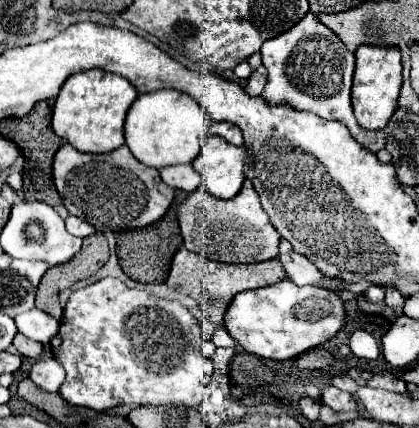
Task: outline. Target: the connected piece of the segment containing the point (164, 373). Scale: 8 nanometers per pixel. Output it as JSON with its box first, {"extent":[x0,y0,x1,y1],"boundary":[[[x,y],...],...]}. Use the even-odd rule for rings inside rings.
{"extent":[50,277,212,411],"boundary":[[[104,277],[92,285],[72,291],[64,307],[58,335],[50,341],[54,359],[66,369],[62,397],[80,407],[104,411],[118,405],[186,405],[202,403],[204,387],[212,379],[212,359],[200,353],[202,333],[198,321],[178,301],[130,289],[120,279]]]}

